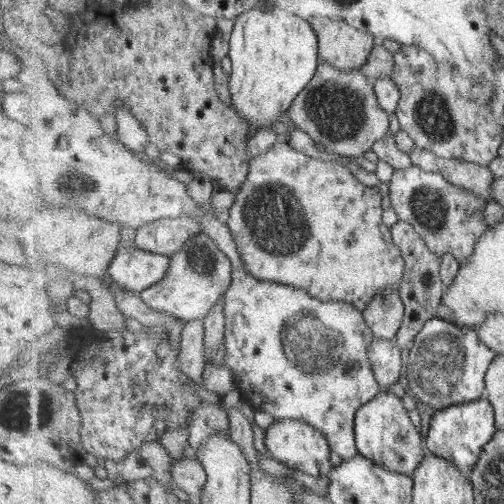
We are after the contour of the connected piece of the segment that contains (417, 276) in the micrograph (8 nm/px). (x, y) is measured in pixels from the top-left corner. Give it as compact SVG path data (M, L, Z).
M399 220L392 225L392 237L401 247L402 255L405 257L405 276L400 285L400 294L405 305L405 316L403 324L395 342L400 349L407 349L409 344L416 341L419 332L425 327L425 323L437 316L439 306L442 304L445 288L441 276L442 259L435 252L429 249L423 237L416 231L416 228L408 222Z

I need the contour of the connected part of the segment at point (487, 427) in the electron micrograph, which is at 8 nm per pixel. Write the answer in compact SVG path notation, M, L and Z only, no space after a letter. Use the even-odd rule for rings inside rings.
M483 396L472 403L449 406L434 412L426 436L426 444L433 455L443 457L455 464L464 476L470 478L481 458L485 445L497 434L496 412L491 402Z

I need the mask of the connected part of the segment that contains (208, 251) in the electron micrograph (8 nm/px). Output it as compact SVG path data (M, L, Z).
M201 231L180 251L173 254L168 274L160 283L141 291L139 297L152 309L166 312L185 321L205 318L217 303L224 300L232 286L232 260L217 246L214 236Z

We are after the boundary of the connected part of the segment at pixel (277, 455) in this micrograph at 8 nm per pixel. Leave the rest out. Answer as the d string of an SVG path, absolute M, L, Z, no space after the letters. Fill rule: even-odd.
M276 419L265 430L264 444L275 460L317 480L332 471L332 449L324 432L299 419Z

